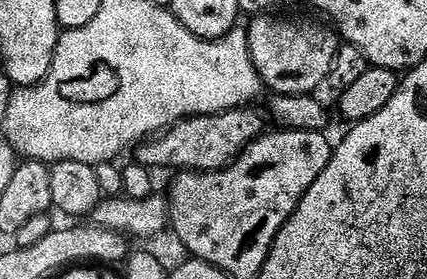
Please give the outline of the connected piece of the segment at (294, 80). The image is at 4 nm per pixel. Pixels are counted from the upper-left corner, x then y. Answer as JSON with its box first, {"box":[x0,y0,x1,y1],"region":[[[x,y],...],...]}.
{"box":[248,16,340,95],"region":[[[256,16],[248,24],[248,45],[251,49],[252,63],[261,77],[262,84],[272,94],[278,95],[307,95],[314,94],[316,88],[328,80],[331,65],[334,63],[334,57],[340,47],[340,40],[334,30],[323,28],[313,23],[305,21],[295,23],[285,21],[283,17]]]}

